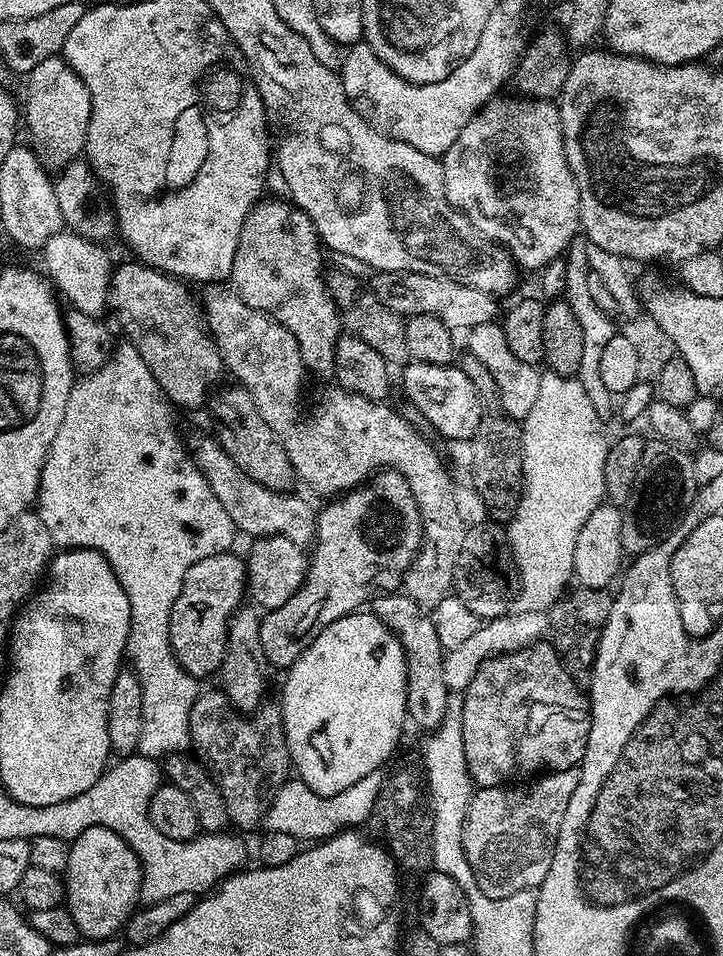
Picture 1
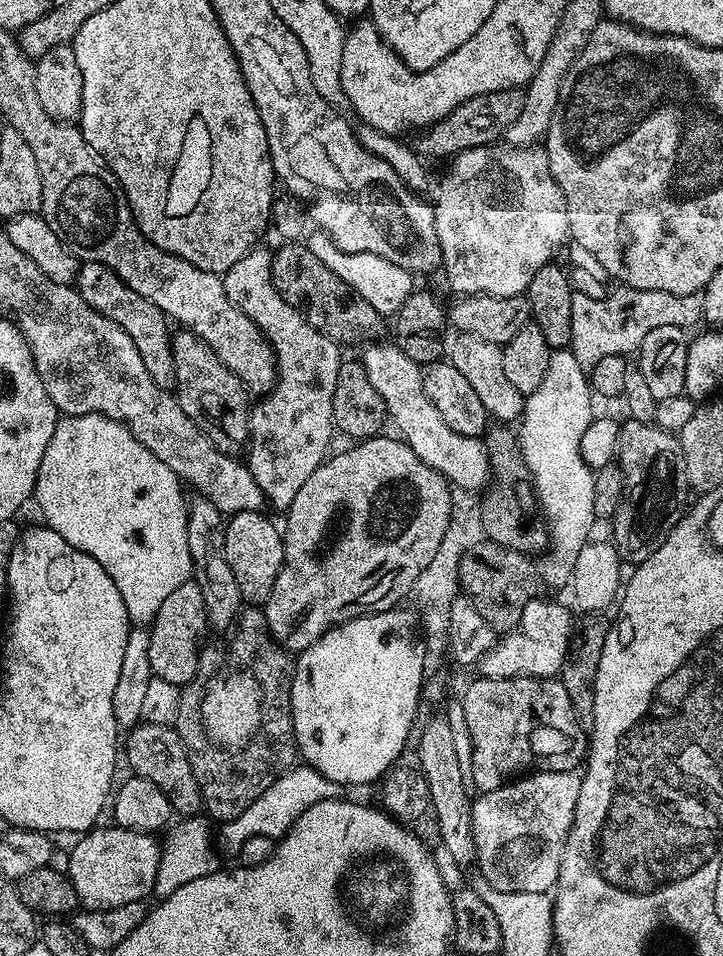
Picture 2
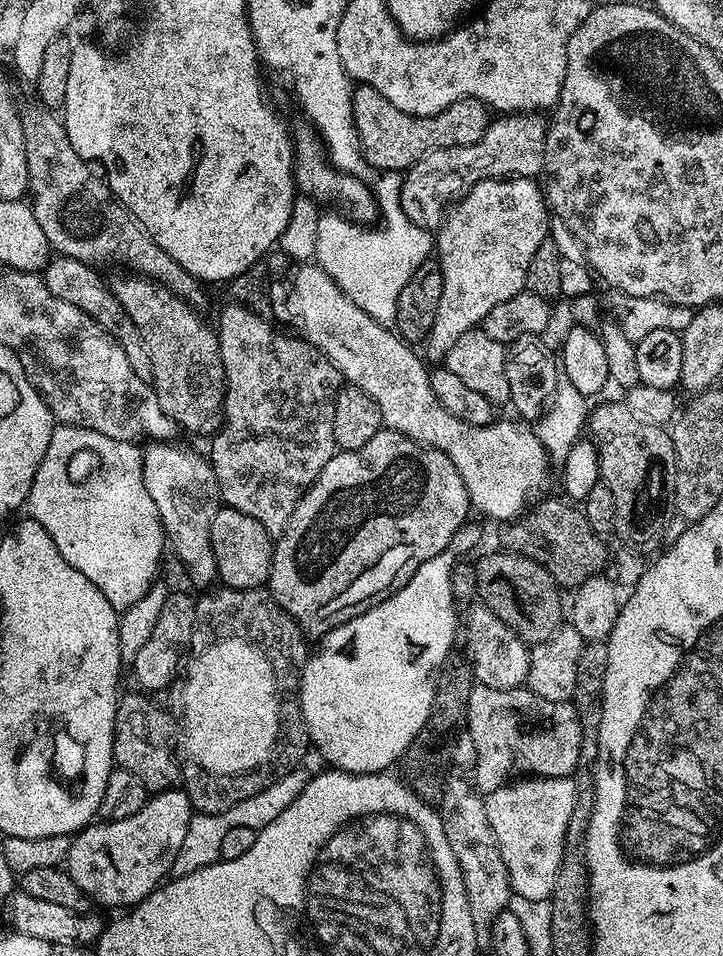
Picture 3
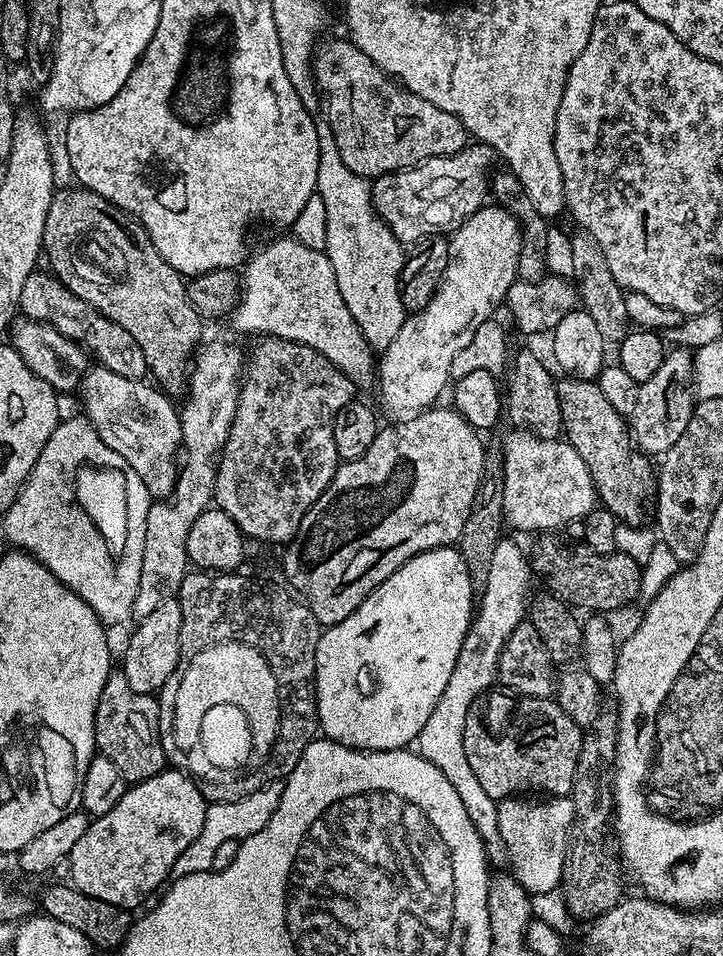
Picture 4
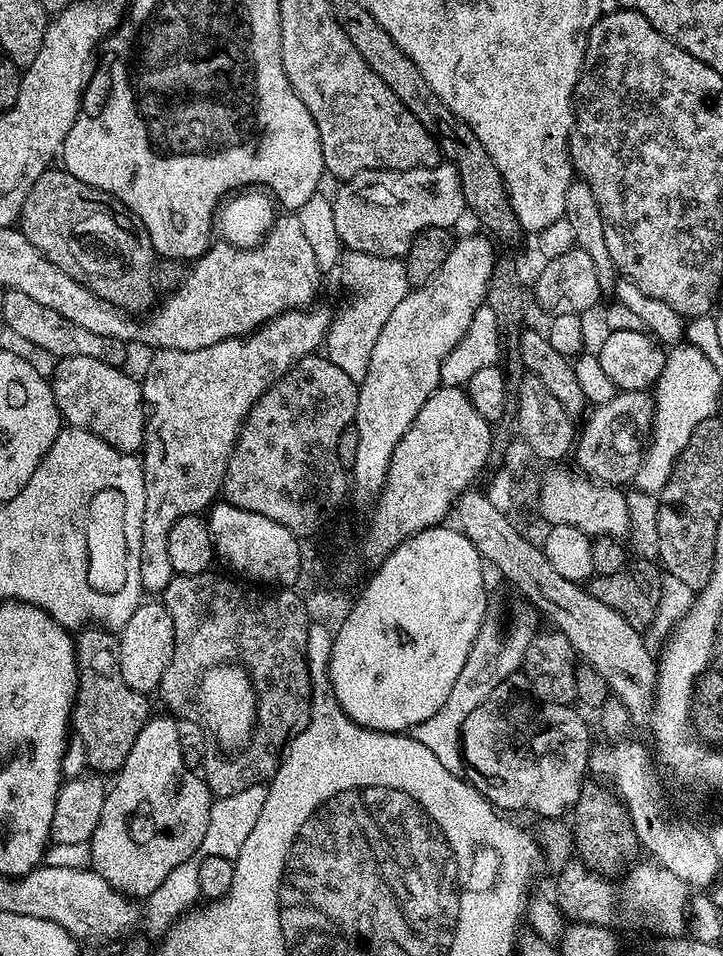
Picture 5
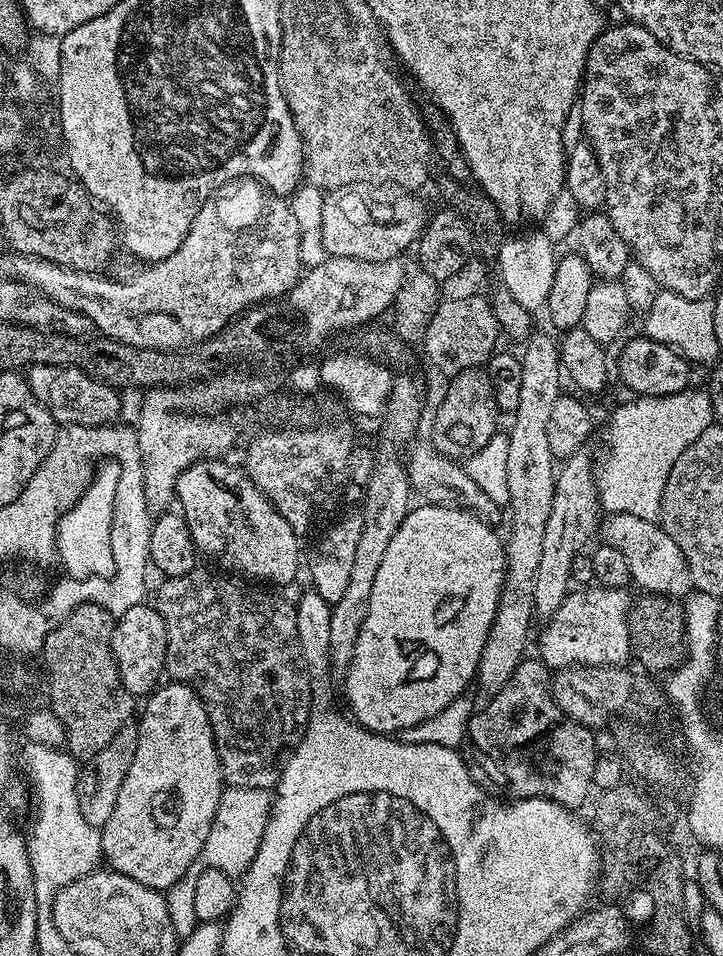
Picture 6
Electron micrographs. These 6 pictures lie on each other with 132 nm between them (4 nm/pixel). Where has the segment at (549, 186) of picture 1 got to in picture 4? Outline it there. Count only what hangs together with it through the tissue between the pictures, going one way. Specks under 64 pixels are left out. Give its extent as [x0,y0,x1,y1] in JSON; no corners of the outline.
[378,206,522,418]

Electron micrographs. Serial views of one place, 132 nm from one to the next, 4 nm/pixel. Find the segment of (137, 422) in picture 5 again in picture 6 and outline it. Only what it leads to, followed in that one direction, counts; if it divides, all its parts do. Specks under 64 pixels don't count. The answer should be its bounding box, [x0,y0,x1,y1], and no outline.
[26,364,121,425]

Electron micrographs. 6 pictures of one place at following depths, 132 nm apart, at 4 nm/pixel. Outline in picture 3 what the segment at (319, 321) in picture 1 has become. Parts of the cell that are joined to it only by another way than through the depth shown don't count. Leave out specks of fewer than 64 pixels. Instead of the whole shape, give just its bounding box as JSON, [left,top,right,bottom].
[210,302,342,538]

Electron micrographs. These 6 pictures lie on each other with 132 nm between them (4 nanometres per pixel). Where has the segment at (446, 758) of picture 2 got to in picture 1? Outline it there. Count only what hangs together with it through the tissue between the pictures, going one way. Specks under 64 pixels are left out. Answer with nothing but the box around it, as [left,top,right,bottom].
[371,594,448,733]

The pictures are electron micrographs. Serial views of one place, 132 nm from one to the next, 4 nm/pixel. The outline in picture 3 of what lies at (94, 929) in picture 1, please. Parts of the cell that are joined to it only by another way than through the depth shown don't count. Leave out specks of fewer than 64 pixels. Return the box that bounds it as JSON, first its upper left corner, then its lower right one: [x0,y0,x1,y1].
[66,787,194,908]

